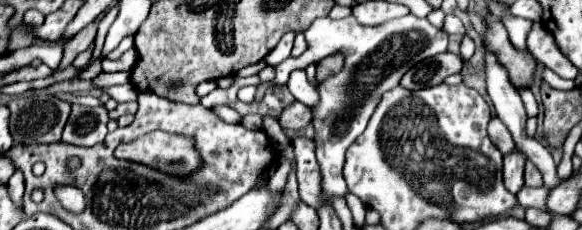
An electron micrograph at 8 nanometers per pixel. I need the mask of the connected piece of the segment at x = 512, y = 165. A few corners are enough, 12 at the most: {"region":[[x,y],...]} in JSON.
{"region":[[509,153],[503,159],[503,183],[509,193],[523,187],[525,155]]}

